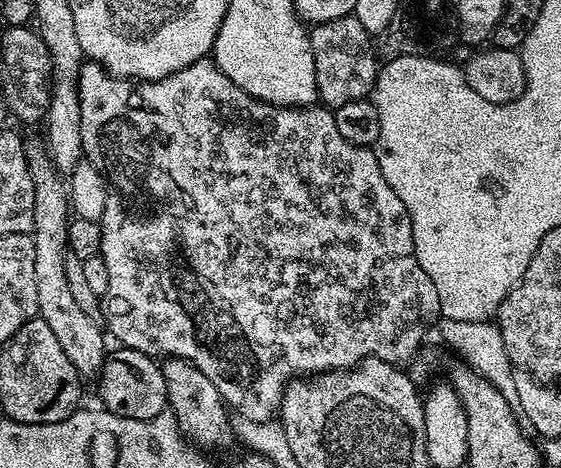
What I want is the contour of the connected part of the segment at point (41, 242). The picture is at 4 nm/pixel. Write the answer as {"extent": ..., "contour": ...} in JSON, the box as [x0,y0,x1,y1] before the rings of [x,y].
{"extent":[25,144,107,379],"contour":[[[26,144],[25,154],[27,167],[31,171],[31,183],[35,183],[35,223],[31,244],[35,251],[35,292],[39,299],[37,316],[43,319],[43,323],[47,323],[47,327],[51,327],[55,339],[59,339],[59,347],[63,347],[67,359],[71,359],[78,375],[82,379],[96,378],[105,366],[107,337],[102,328],[93,322],[90,310],[75,303],[71,286],[67,283],[65,254],[70,252],[68,227],[71,220],[69,190],[54,168],[53,160],[50,159],[44,144]]]}

